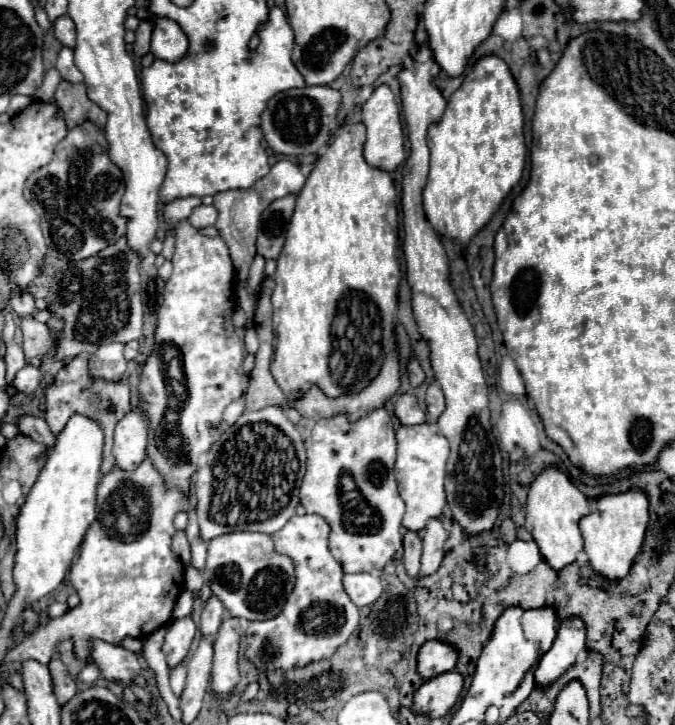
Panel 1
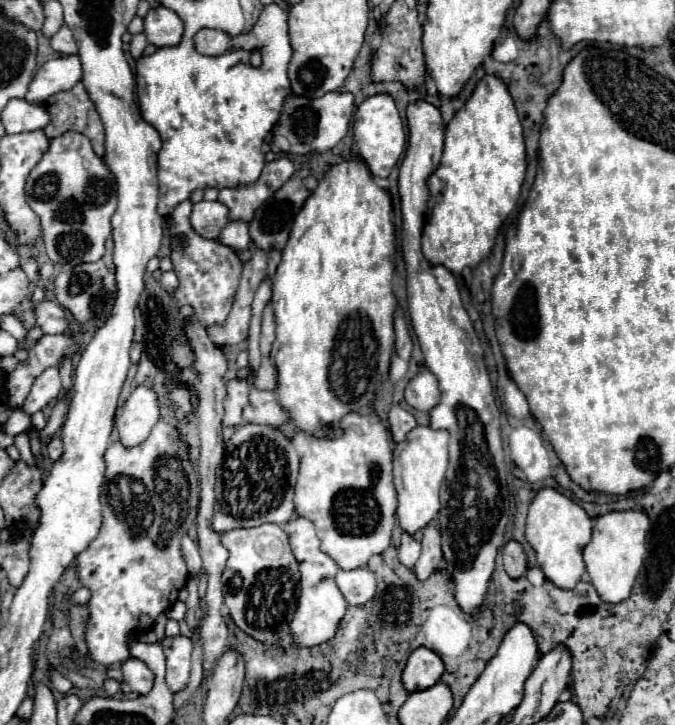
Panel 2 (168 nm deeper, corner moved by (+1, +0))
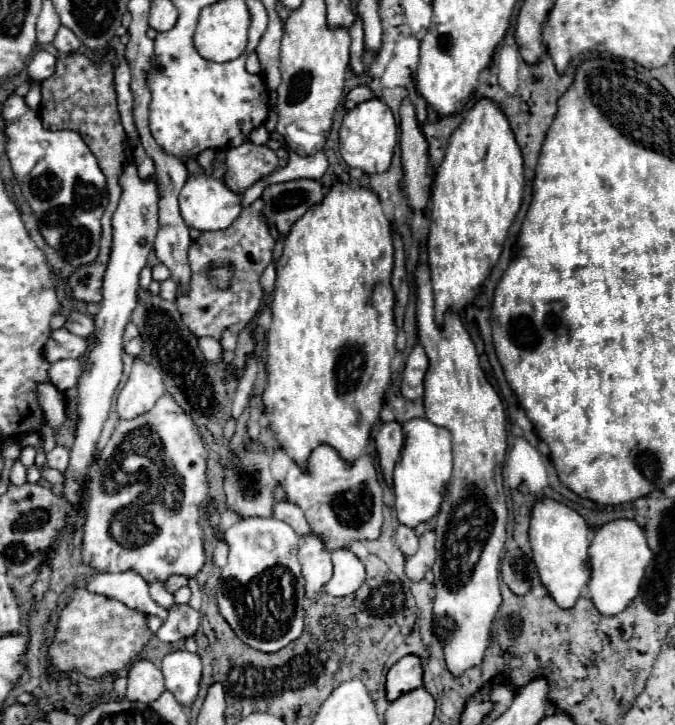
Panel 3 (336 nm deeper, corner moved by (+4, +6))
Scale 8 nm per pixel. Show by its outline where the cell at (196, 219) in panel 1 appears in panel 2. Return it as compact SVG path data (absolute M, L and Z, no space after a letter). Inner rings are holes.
M200 200L192 206L190 224L194 232L200 234L202 238L216 240L220 236L220 230L228 224L228 208L218 200L214 202Z

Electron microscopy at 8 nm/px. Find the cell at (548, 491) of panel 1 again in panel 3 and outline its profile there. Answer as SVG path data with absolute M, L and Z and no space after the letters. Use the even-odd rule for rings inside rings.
M539 498L531 508L531 524L529 524L529 540L533 550L533 562L539 570L543 586L555 598L561 608L571 608L589 582L589 564L587 564L587 548L591 544L593 530L583 520L579 512L573 508L553 500Z

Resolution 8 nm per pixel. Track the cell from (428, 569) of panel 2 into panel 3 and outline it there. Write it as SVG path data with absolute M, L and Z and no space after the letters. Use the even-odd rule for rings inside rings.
M427 530L419 538L419 550L417 550L417 554L413 554L413 556L407 558L405 574L411 580L415 580L415 582L423 580L425 572L433 566L433 562L435 562L435 532Z

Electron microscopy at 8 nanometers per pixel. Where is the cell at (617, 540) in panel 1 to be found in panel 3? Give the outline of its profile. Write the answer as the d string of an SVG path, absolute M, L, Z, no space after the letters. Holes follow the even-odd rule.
M629 518L613 520L595 530L589 546L589 596L601 614L619 614L637 596L645 568L649 566L653 552L647 544L643 528Z

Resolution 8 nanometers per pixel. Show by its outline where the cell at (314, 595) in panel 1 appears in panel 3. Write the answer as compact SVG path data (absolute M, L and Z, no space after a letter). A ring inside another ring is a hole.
M305 534L299 536L299 564L303 568L303 578L305 578L305 596L311 602L317 602L321 592L323 592L323 584L327 584L327 580L331 580L331 552L325 550L323 542L319 540L319 536Z

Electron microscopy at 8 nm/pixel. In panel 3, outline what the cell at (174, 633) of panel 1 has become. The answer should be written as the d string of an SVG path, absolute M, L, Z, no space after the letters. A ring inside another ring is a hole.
M175 650L163 658L161 672L165 676L165 690L169 690L179 704L191 704L197 698L201 682L201 660L195 652Z

